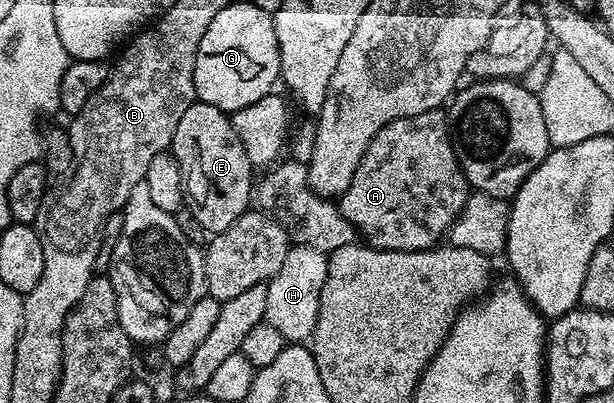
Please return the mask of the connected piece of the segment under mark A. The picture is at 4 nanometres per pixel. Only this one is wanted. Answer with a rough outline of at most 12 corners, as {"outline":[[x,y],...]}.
{"outline":[[436,110],[369,142],[338,197],[370,247],[420,252],[468,195]]}

